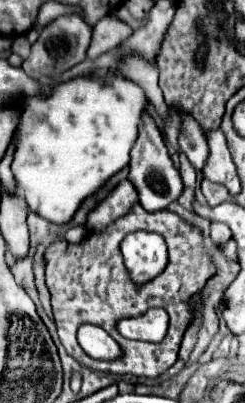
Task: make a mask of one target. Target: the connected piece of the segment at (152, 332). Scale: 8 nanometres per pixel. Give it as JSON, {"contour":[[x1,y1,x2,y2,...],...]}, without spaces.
{"contour":[[149,309,139,317,117,321,117,331,125,339,159,343,161,337,165,337,167,333,167,321,169,321,169,315,163,309]]}

